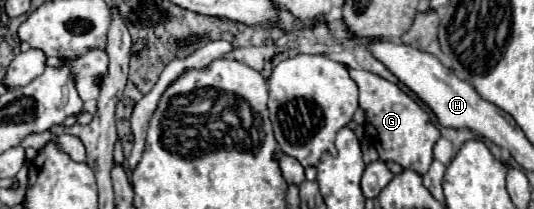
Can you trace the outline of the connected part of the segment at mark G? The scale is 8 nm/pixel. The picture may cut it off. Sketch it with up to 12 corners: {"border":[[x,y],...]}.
{"border":[[349,68],[379,160],[423,176],[441,136],[397,84]]}

